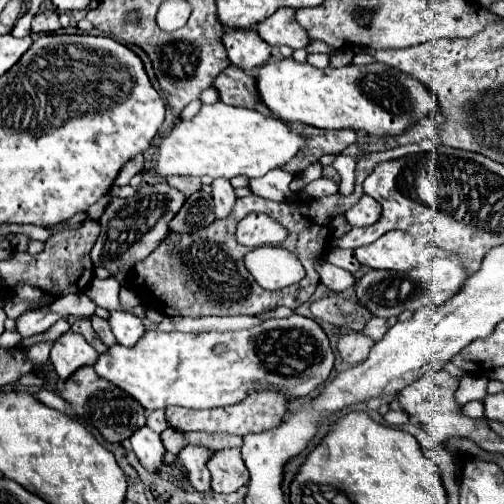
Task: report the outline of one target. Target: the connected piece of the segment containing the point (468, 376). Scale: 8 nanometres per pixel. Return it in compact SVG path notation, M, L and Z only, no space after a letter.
M465 373L461 377L461 385L455 391L455 401L459 405L465 405L473 399L483 399L487 395L485 391L487 387L487 375L473 375L473 373Z

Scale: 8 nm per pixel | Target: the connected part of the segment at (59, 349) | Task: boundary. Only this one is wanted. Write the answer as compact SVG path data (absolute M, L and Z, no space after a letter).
M65 331L51 347L51 361L61 381L65 381L75 369L83 365L93 365L97 361L97 351L85 341L83 335L75 331Z

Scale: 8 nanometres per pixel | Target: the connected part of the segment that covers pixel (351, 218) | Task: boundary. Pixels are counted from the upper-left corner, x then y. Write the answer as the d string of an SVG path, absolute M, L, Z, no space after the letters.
M363 195L363 197L345 213L345 219L347 219L349 225L353 225L353 227L371 225L371 223L375 223L379 217L381 217L381 207L379 207L379 203L377 203L373 197L369 197L369 195Z

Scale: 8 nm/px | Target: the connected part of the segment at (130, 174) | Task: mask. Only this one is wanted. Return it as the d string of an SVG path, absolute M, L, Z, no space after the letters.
M143 154L137 155L134 157L119 171L115 179L115 185L127 185L130 180L139 172L144 169L144 156Z

